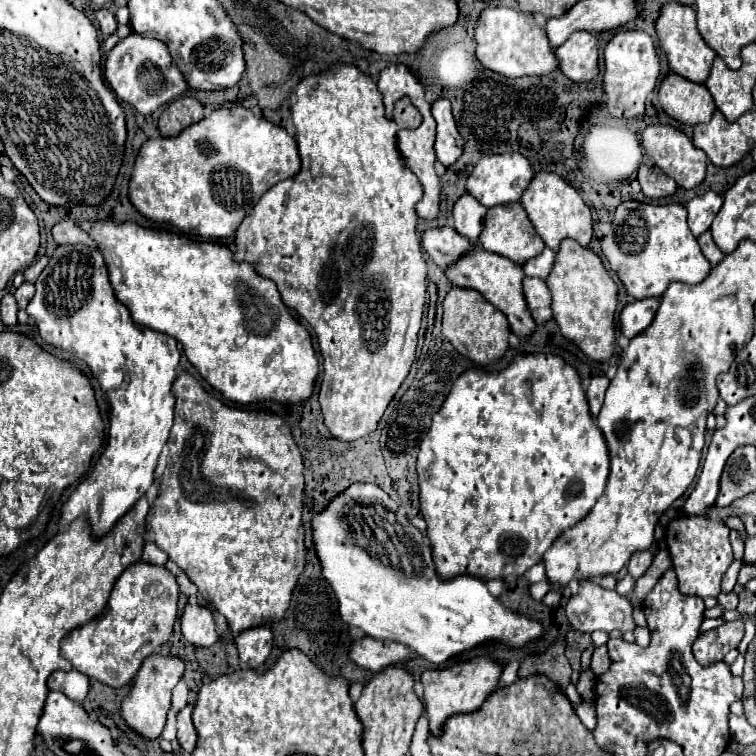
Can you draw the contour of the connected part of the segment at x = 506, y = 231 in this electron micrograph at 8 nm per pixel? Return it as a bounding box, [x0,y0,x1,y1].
[480,203,544,265]

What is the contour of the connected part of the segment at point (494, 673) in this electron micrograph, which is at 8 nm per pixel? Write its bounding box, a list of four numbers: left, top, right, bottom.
[420,657,502,735]

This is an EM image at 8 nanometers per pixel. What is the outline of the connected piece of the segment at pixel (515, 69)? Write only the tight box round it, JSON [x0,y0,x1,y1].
[476,7,558,77]

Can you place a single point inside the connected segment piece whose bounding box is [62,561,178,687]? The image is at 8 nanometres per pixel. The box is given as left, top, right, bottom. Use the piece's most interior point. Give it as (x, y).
(138, 618)

